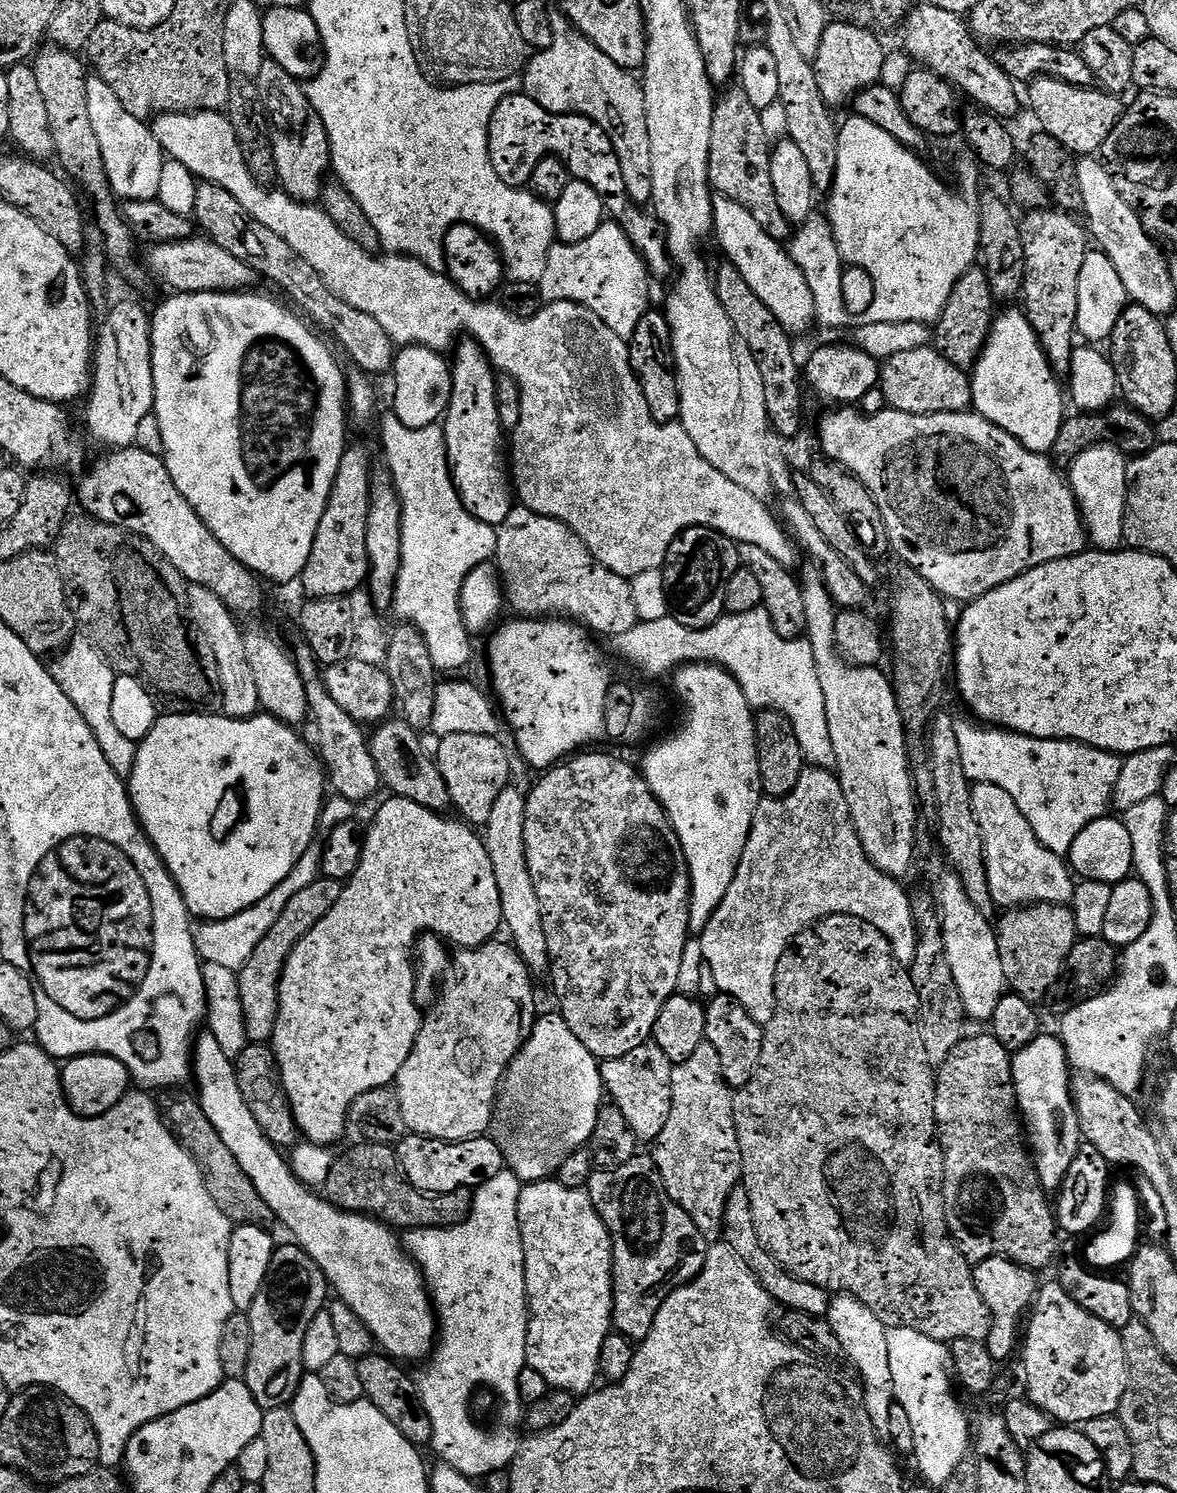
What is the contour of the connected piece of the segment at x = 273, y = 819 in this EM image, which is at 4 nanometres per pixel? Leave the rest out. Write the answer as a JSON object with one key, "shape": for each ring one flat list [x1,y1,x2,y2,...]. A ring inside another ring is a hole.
{"shape":[[217,714,217,716,161,715,148,737,139,745,136,765,130,779,131,787,134,789,130,796,132,806,136,809,137,817,144,831,148,833,156,852,163,860,165,868,171,874,181,898,184,899,189,917,200,922,225,920,262,902,262,898,266,898,266,894,270,894,270,890,278,886,278,882,282,882,282,878,286,878,290,870,294,870,298,858,302,858,305,850,317,839,320,810,324,807,326,799,325,767,319,755,314,751,313,745,311,743,308,745,296,732,299,731,295,727,284,724,267,714,249,716,247,720,232,720,223,714]]}

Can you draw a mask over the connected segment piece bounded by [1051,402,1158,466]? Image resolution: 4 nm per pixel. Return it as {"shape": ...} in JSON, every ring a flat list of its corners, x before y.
{"shape":[[1116,402,1103,412,1080,412,1075,415,1065,419,1062,430,1058,430,1058,442,1054,442,1052,447,1051,455,1061,465,1071,465,1078,454,1090,450,1095,444,1115,444,1125,454,1139,454,1153,451,1158,443,1156,428,1152,425,1155,423,1127,403]]}

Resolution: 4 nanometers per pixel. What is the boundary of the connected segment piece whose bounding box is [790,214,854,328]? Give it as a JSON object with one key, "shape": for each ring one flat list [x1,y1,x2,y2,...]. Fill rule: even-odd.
{"shape":[[813,214,806,218,804,224,795,229,790,240,792,261,799,266,806,282,810,286,810,294,814,296,816,307,815,323,824,328,844,328,851,320,853,313,846,310,846,302,842,302,842,274,846,267,840,258,838,242,834,238,834,230,830,226,827,215]]}

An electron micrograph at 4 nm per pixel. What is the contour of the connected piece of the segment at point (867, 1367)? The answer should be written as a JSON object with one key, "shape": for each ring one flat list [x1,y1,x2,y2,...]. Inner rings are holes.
{"shape":[[847,1294,837,1295,829,1303,826,1323,831,1332,838,1334,838,1342,846,1360,856,1367,856,1372,860,1375,858,1380,864,1389,866,1414,870,1414,870,1422,874,1423,877,1435,882,1438,888,1437,889,1419,894,1414,896,1404,894,1377,890,1375,890,1353,886,1346,888,1328,858,1297]]}

